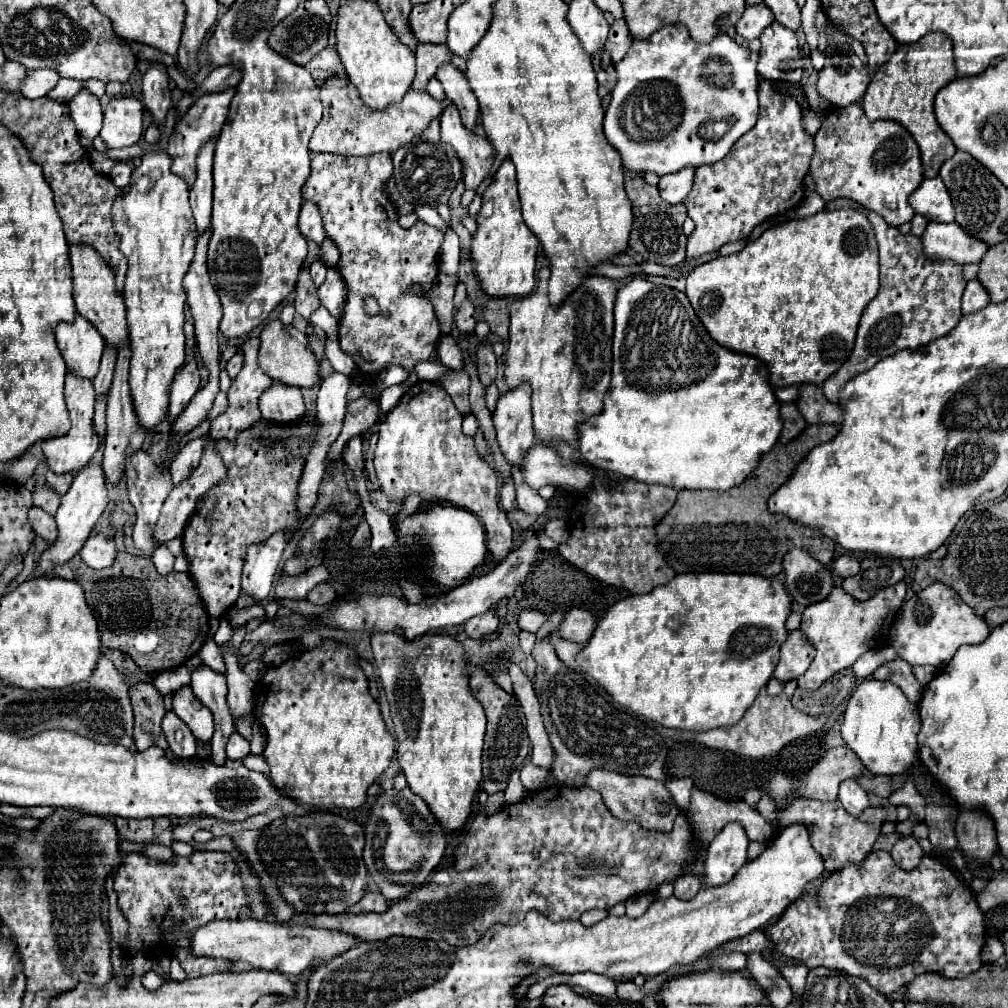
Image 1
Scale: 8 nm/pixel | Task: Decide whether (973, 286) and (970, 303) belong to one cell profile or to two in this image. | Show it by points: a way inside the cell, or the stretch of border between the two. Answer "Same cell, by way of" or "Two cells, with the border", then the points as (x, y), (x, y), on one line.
Same cell, by way of (980, 295)

